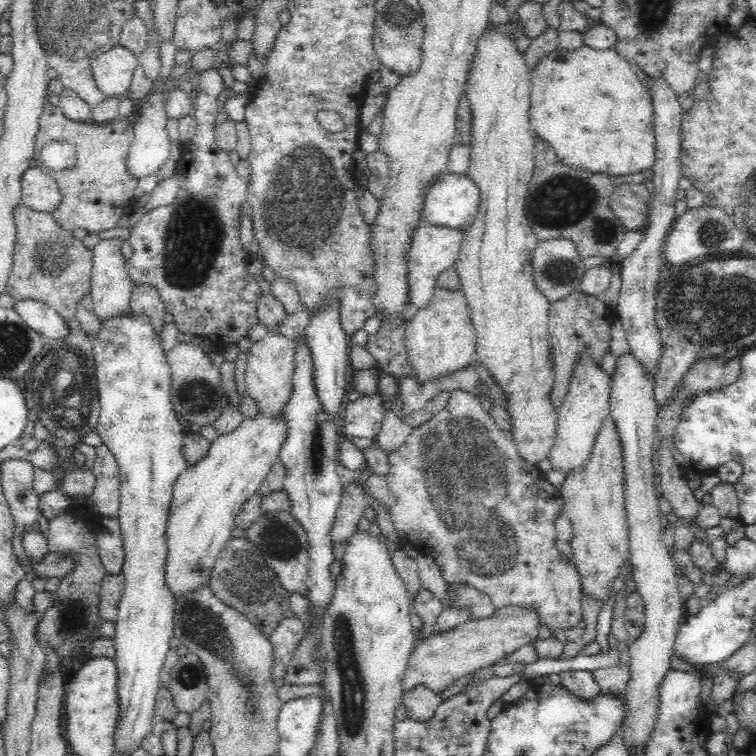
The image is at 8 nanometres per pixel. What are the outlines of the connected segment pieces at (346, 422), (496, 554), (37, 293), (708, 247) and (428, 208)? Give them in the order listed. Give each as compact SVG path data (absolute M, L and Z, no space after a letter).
M378 393L347 400L341 413L341 435L374 440L382 420L384 420L384 408Z
M456 390L450 392L448 404L440 411L428 419L424 424L416 427L405 440L404 444L387 455L390 468L386 475L390 490L396 497L393 507L388 508L392 521L396 527L398 537L404 544L410 544L419 554L430 556L442 572L442 579L448 587L460 585L460 587L472 587L487 595L497 609L514 606L519 608L532 609L541 622L547 623L551 628L560 627L564 631L578 625L578 621L583 616L582 607L582 586L580 576L572 562L564 564L561 561L561 554L555 547L556 532L554 517L557 512L564 508L560 491L552 486L546 479L539 467L528 462L518 451L516 439L511 432L500 430L490 413L486 413L480 405L479 397L468 392Z
M20 202L13 208L16 238L13 248L13 263L8 277L6 292L15 300L34 299L50 305L66 320L74 319L76 303L85 292L91 290L93 251L84 247L82 241L74 239L72 232L64 230L55 223L51 213L36 211Z
M703 203L701 206L688 208L680 216L666 236L663 248L663 258L669 268L682 267L690 262L697 262L698 258L712 258L722 252L734 252L743 246L743 232L736 226L732 217L724 209L711 207Z
M442 172L426 193L423 223L466 231L478 214L480 190L467 175Z

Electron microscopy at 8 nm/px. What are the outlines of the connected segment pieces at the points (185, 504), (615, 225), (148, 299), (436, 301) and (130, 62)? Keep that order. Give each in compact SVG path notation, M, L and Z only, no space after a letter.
M258 414L256 418L246 418L234 432L218 436L214 439L204 458L189 466L177 479L173 486L166 528L166 562L164 575L166 587L172 593L174 602L189 593L198 591L208 585L212 570L220 559L228 540L232 537L235 519L242 505L258 492L264 477L279 460L279 450L286 436L286 425L281 416L272 418Z
M535 136L535 167L525 199L525 216L539 242L550 239L568 239L576 243L583 258L600 255L609 258L628 227L614 215L610 199L617 185L614 176L586 172L565 165L541 138Z
M134 286L130 300L132 316L147 316L152 323L154 335L160 336L166 322L166 309L160 295L152 286Z
M436 288L430 304L426 308L420 308L405 323L405 349L407 359L410 361L414 370L413 375L418 379L420 384L427 383L428 380L439 376L446 376L455 370L468 366L474 357L476 357L476 330L470 321L469 311L466 297L461 290L444 290Z
M122 45L93 58L91 68L97 86L110 97L124 97L130 88L139 56Z

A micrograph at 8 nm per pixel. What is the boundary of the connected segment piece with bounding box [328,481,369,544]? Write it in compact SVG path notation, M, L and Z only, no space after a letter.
M354 482L346 492L342 493L332 528L328 532L328 539L332 544L341 544L358 530L360 516L364 513L364 508L369 505L364 498L362 487L356 485L359 482Z

